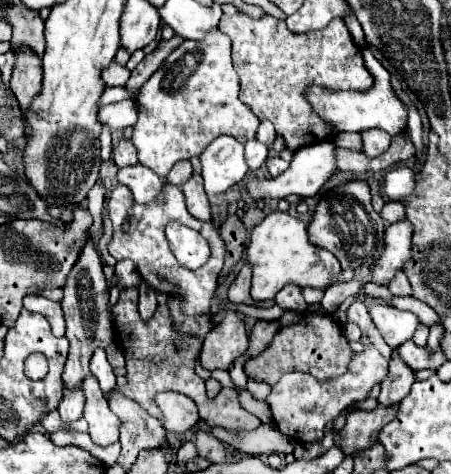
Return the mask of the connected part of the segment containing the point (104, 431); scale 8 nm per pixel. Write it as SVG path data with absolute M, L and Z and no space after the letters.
M88 374L84 378L84 392L86 392L86 406L84 406L84 418L88 422L88 434L94 444L98 446L110 446L118 442L120 436L120 420L114 412L108 408L108 400L102 394L98 380Z

